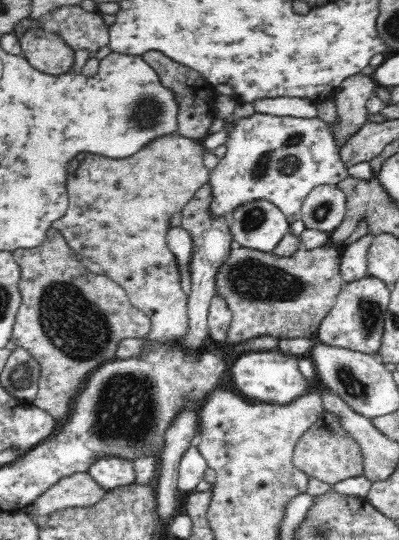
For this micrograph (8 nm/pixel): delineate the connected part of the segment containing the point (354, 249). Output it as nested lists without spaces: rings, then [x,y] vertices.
[[[368,233],[343,249],[340,272],[345,285],[369,277],[367,256],[373,238]]]

